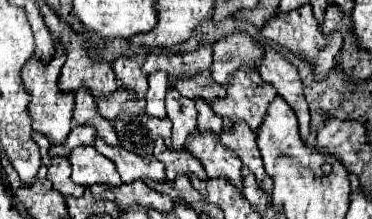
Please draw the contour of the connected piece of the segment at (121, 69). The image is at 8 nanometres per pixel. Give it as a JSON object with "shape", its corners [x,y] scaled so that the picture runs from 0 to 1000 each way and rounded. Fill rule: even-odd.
{"shape":[[[312,269],[306,297],[301,297],[306,333],[312,333],[312,361],[317,361],[317,388],[333,397],[339,416],[355,416],[366,434],[366,452],[382,452],[398,416],[398,370],[392,370],[392,342],[382,333],[376,297],[371,297],[371,269]]]}

